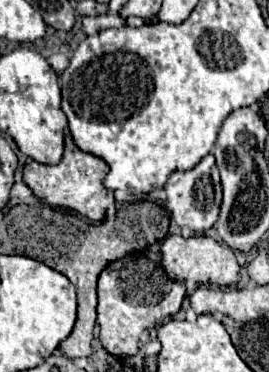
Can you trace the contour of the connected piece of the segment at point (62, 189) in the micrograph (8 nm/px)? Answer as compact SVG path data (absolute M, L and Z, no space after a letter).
M66 136L66 148L64 148L64 156L60 160L60 164L56 166L44 166L38 162L28 162L22 170L22 182L34 192L34 196L50 206L60 206L60 208L68 208L68 210L76 210L86 218L92 218L94 222L100 222L106 218L108 208L112 206L112 194L104 188L102 180L108 174L108 164L92 154L82 152L72 136Z

